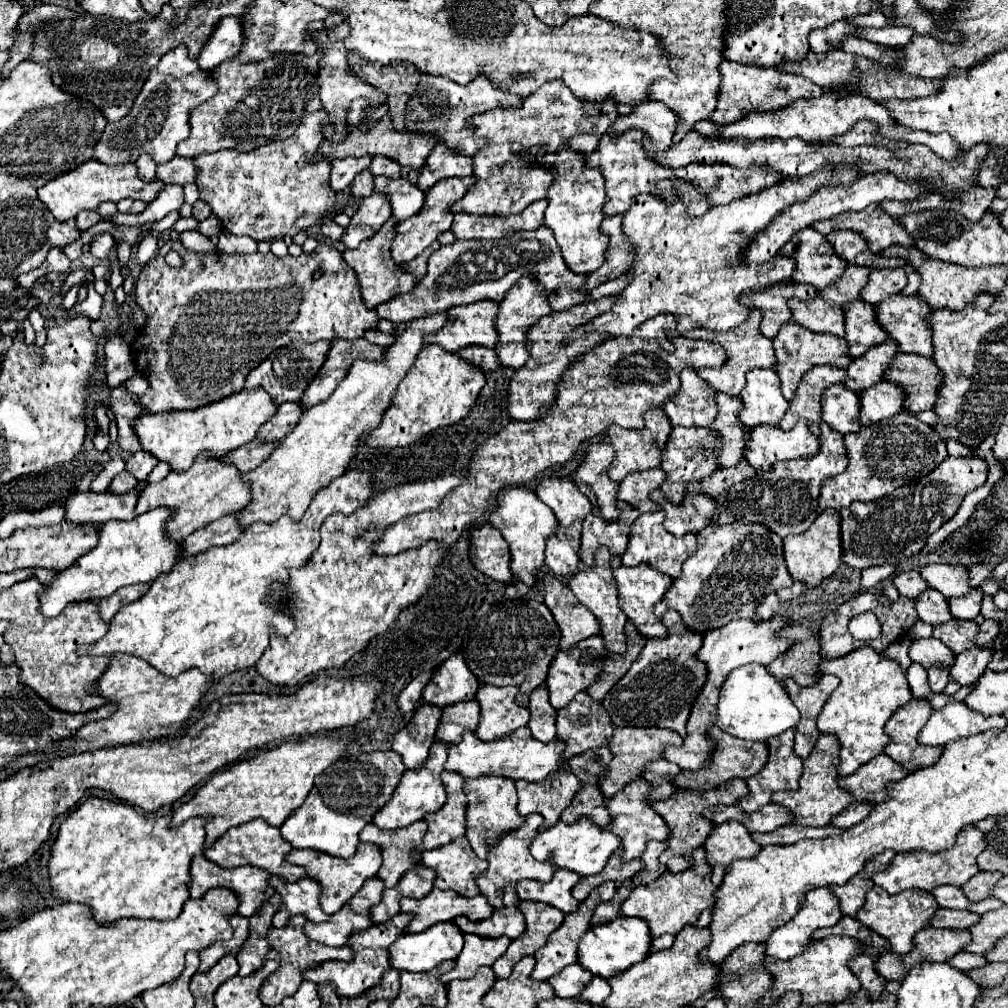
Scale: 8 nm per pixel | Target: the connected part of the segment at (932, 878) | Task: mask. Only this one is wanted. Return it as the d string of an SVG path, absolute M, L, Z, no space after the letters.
M975 826L963 828L957 834L957 840L951 848L947 848L943 852L935 852L935 854L929 854L929 852L899 852L889 862L889 868L885 868L883 872L873 874L871 880L873 880L873 884L885 888L889 894L899 894L901 890L907 890L907 888L933 890L933 888L943 886L943 884L963 886L969 878L973 878L979 872L979 866L975 864L975 860L983 852L983 848L985 848L983 832L979 832Z

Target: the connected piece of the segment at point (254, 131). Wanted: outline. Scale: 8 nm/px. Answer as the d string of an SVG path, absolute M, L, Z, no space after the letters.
M315 52L313 56L269 56L269 60L263 60L261 64L241 64L237 58L219 64L213 68L213 80L217 82L217 94L199 104L189 114L189 126L191 134L187 140L183 140L177 146L177 156L181 158L193 158L201 152L217 152L225 148L235 150L253 150L261 144L289 138L297 124L301 124L301 116L315 112L321 108L317 104L317 60L321 58L321 52Z

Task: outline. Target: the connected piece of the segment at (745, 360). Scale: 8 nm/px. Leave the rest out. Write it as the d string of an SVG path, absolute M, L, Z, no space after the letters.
M751 310L749 318L745 322L741 322L737 328L731 328L727 332L705 332L703 328L695 328L695 330L687 330L683 332L685 338L693 338L693 340L707 340L707 342L719 342L721 348L727 354L727 360L721 368L711 368L711 370L697 370L697 374L717 392L727 392L731 396L739 396L741 390L745 388L745 374L753 368L771 368L775 364L775 352L773 352L773 344L769 338L759 334L759 322L761 322L761 312L759 310Z

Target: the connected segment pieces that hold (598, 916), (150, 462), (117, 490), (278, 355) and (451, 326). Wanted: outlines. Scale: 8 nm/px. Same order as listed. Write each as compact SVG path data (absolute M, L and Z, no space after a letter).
M605 902L605 904L601 904L601 906L595 908L595 914L593 914L593 918L591 918L591 924L593 924L593 926L599 926L599 924L605 924L605 922L611 922L611 920L615 920L619 914L621 914L621 912L619 912L619 906L613 906L613 904Z
M139 450L137 454L133 454L125 460L125 470L131 472L139 482L143 482L151 474L151 470L157 466L157 462L159 460L153 460L153 456L149 456L149 452Z
M121 472L121 474L117 474L117 476L111 480L107 492L109 492L109 494L125 494L125 492L129 492L135 484L137 484L137 480L133 480L133 476L129 476L127 472Z
M323 340L323 342L315 342L315 344L305 344L305 342L291 342L289 346L285 348L279 348L275 350L269 358L265 358L245 380L245 388L251 390L251 388L263 388L271 398L273 402L279 406L283 402L297 402L305 388L313 382L313 378L317 376L317 372L321 370L325 358L327 358L327 352L331 348L331 342Z
M489 300L451 306L445 326L435 334L427 334L425 344L437 344L447 352L459 352L473 344L493 348L497 344L497 330L493 328L497 308L499 304Z

